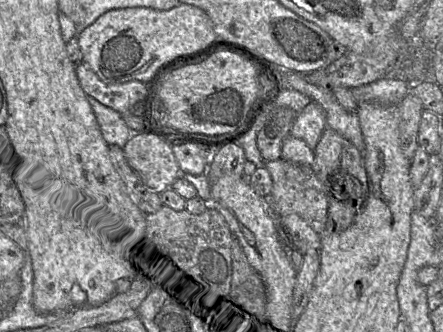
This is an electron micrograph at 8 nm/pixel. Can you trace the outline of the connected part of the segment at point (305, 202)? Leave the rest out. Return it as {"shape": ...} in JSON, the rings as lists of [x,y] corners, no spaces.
{"shape":[[[278,159],[266,163],[266,169],[273,180],[272,196],[277,203],[277,213],[281,216],[298,214],[319,235],[326,228],[328,216],[328,200],[325,187],[320,182],[312,167]]]}

